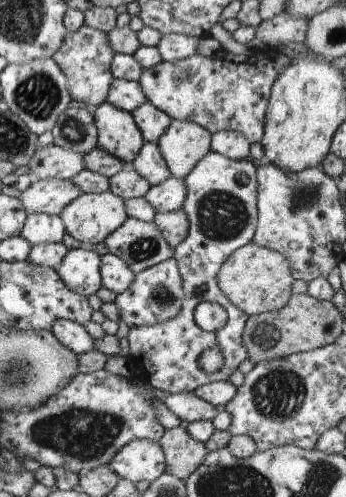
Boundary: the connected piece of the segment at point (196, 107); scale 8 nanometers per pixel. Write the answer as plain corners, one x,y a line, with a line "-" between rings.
273,47
265,52
253,52
251,59
240,64
195,53
174,63
161,61
153,68
144,69
138,83
146,100
169,118
192,120
210,133
223,129
239,131
249,142
261,143
273,83
292,62

